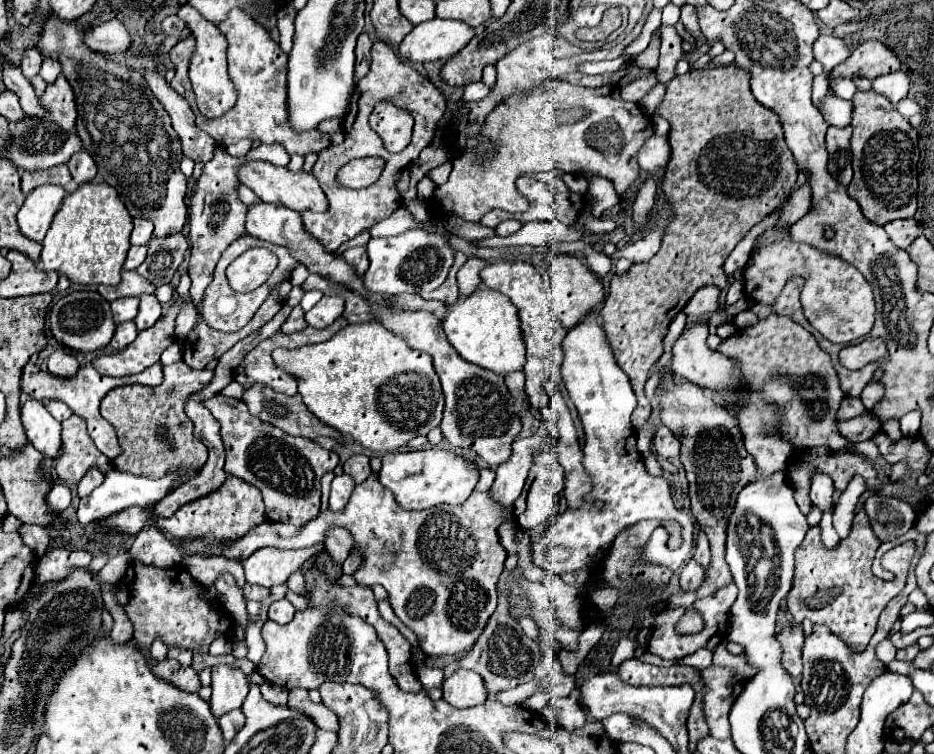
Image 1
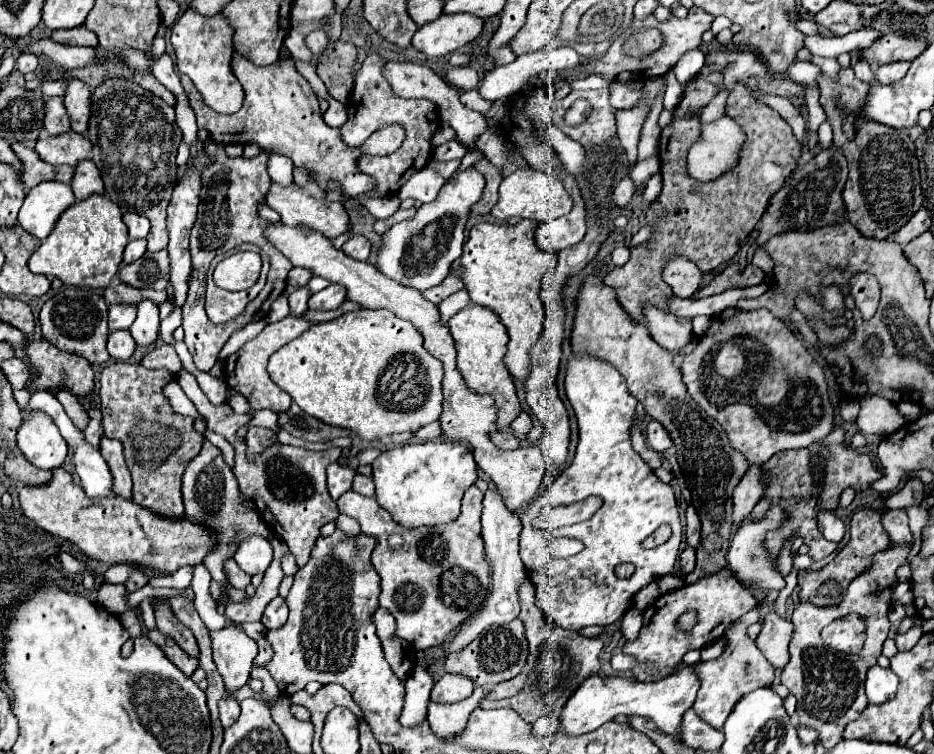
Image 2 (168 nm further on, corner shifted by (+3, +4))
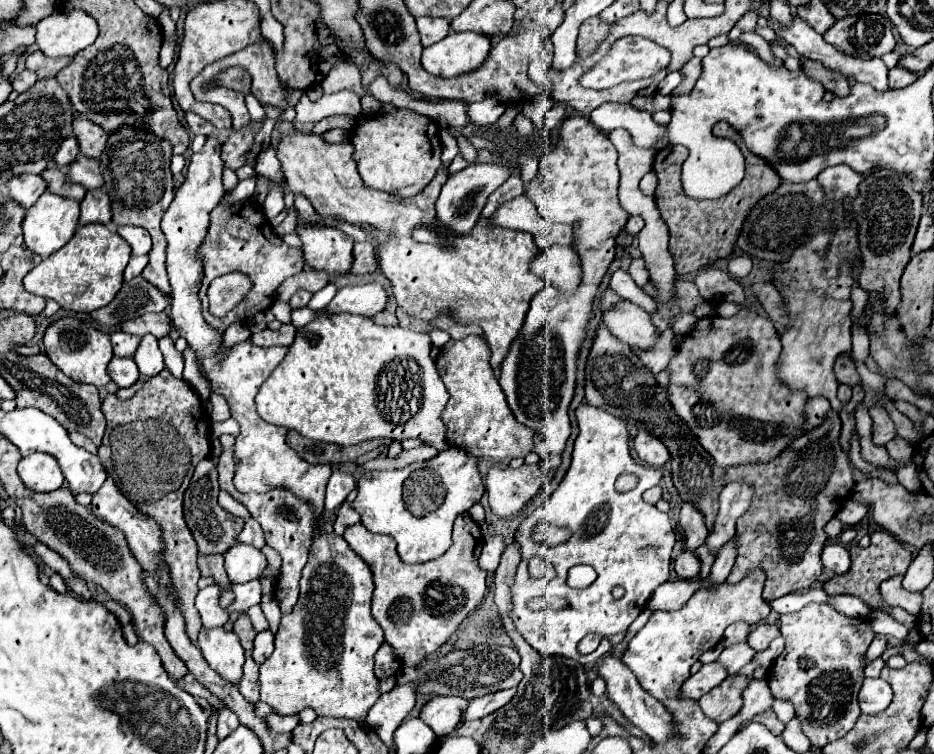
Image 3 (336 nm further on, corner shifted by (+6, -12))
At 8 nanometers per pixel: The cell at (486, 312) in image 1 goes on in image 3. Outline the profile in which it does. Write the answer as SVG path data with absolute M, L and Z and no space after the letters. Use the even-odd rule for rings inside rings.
M466 336L462 340L448 340L438 354L438 374L450 392L450 400L442 412L446 426L446 442L456 448L466 448L476 458L488 456L496 460L524 458L534 452L534 432L516 422L508 408L506 396L488 362L488 346L478 336Z

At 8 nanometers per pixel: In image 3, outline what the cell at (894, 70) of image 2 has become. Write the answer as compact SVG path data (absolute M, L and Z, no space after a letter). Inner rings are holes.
M896 66L896 68L890 70L888 78L890 78L890 88L904 88L904 86L916 82L916 80L918 80L918 74L916 74L916 72L910 72L910 70L906 70L906 68Z

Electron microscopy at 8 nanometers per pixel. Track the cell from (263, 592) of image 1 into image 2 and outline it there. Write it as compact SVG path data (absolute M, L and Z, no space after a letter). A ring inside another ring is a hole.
M227 560L227 564L225 564L225 574L227 574L227 580L229 580L235 588L239 588L239 590L245 590L245 588L251 584L251 576L247 576L247 574L235 564L235 560Z

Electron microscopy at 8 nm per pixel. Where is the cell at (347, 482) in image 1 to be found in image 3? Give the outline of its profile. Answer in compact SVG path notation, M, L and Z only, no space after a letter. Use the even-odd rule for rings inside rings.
M334 470L332 476L330 476L330 480L328 480L326 510L336 510L346 500L346 496L354 490L354 486L356 486L356 480L354 480L352 474Z

